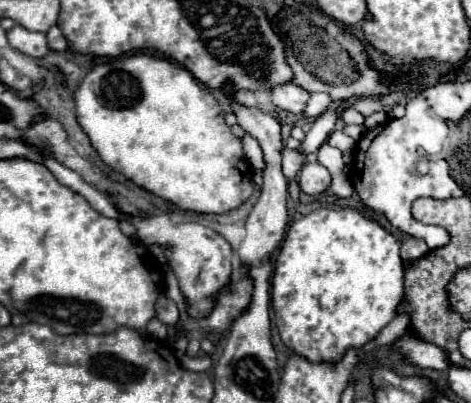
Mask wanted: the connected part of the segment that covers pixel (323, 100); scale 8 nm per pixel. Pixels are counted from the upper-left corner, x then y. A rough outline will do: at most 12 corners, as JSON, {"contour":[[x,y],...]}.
{"contour":[[312,94],[304,108],[306,118],[318,118],[332,106],[328,94]]}

